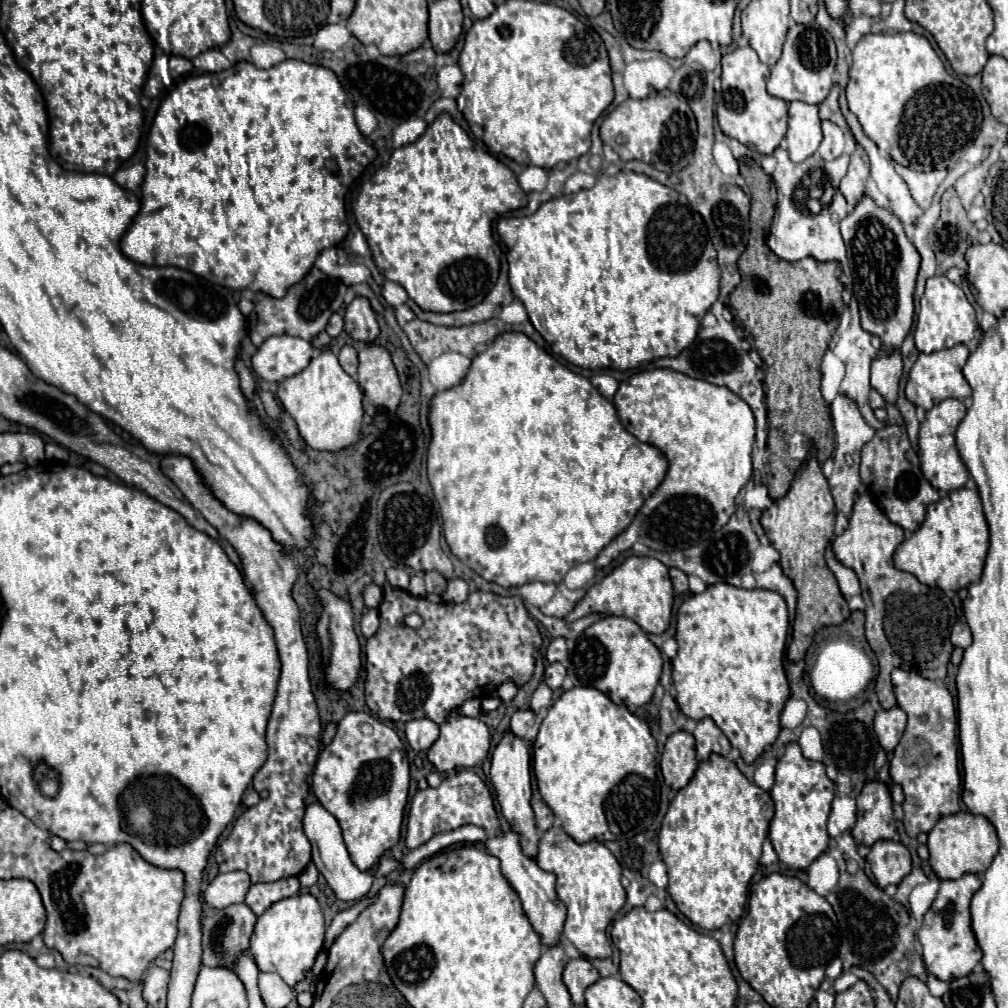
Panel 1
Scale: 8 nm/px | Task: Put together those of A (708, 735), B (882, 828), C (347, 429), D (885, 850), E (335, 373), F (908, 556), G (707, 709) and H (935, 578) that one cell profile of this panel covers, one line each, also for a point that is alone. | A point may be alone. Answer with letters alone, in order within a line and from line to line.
A
B
C E
D
F H
G

